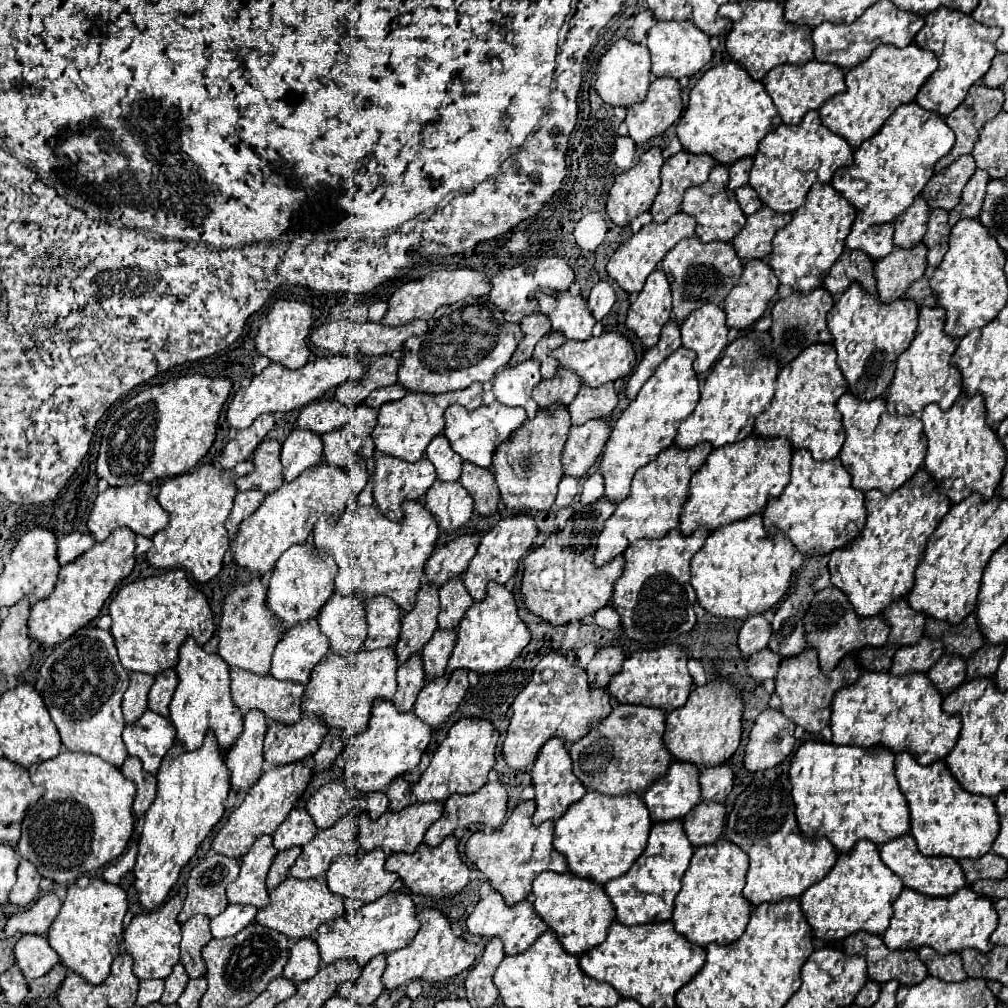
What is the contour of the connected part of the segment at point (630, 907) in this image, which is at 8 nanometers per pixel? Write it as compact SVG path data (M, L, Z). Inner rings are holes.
M681 820L653 824L645 852L633 862L627 874L623 874L621 878L609 880L605 884L605 892L615 904L617 920L625 926L669 920L673 912L675 896L679 894L679 888L681 888L681 878L689 868L691 856L693 856L693 844L689 844L689 838L683 832Z

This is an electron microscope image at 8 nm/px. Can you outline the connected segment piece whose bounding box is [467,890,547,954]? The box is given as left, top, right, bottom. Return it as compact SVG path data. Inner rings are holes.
M491 890L483 900L479 900L479 904L475 906L475 912L467 918L467 930L471 934L479 934L479 936L487 936L487 938L499 936L505 944L507 954L519 954L519 952L527 950L547 930L547 924L535 912L531 902L523 900L521 904L509 906L497 890Z

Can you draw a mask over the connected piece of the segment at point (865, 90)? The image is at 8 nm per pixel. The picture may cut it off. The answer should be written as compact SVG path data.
M911 42L905 48L895 48L889 44L881 44L873 50L873 54L847 70L845 84L847 92L829 98L821 108L821 122L835 134L843 136L853 148L859 148L861 142L869 140L873 134L881 130L885 120L893 114L899 104L913 102L921 84L937 70L937 58L933 52L919 48Z

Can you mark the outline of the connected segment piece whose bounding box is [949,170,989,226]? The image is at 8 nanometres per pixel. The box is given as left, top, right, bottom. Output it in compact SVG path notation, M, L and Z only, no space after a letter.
M977 170L971 176L971 180L967 182L967 186L963 188L963 194L961 194L959 204L949 212L949 224L951 226L955 222L963 220L963 218L977 218L979 208L983 206L987 182L989 182L989 174L985 170Z

